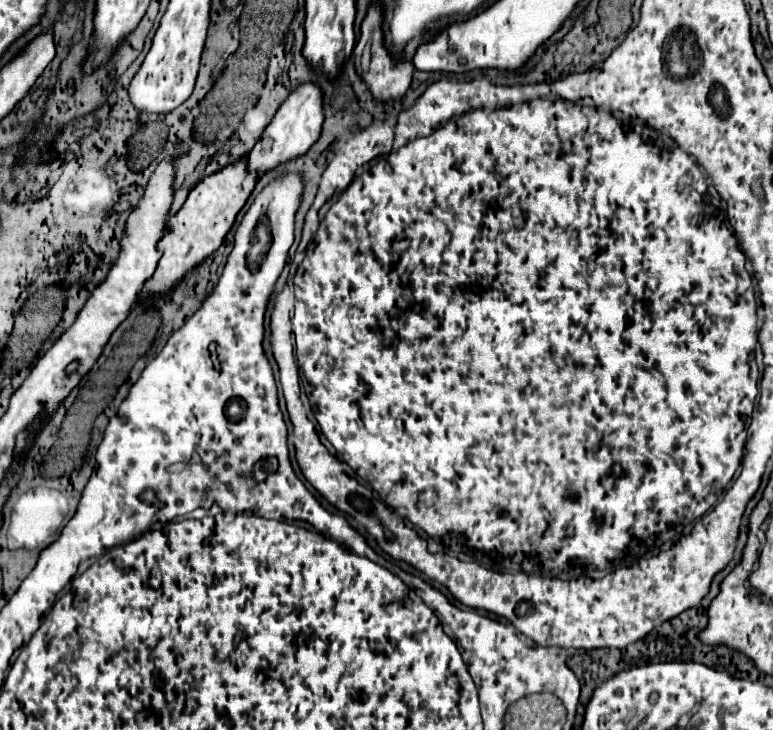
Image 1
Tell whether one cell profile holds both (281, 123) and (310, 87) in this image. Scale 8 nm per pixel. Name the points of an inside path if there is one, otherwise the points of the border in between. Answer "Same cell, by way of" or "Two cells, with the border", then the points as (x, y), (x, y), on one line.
Same cell, by way of (294, 106)

